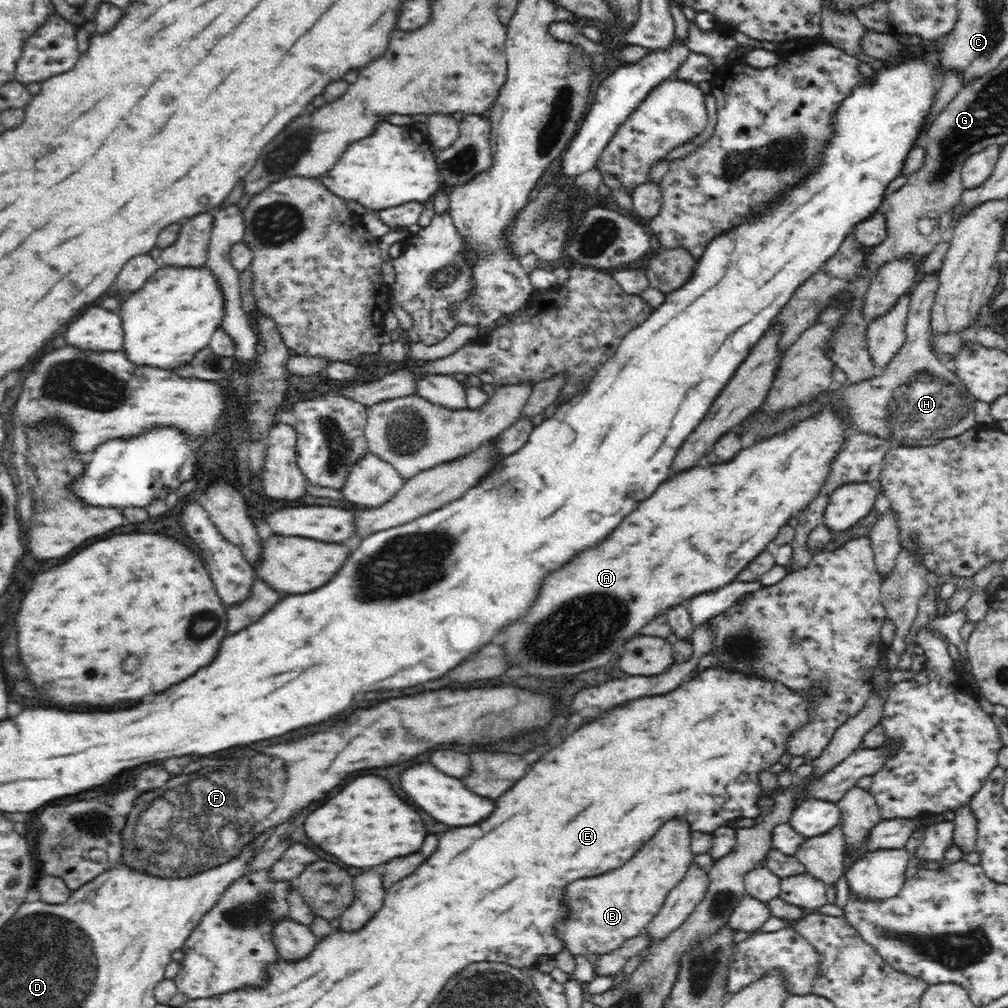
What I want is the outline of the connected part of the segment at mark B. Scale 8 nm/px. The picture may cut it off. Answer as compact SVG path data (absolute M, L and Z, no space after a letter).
M680 819L667 821L649 842L634 854L623 866L600 876L583 878L566 885L566 908L569 908L570 920L562 924L562 940L566 940L566 950L576 956L585 956L593 962L594 958L611 953L620 948L625 940L641 933L658 915L668 893L684 878L693 864L694 854L691 852L692 830L688 822Z

